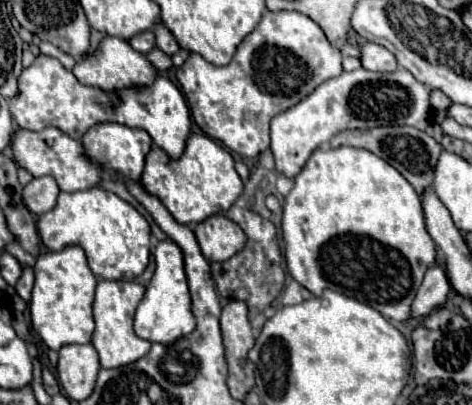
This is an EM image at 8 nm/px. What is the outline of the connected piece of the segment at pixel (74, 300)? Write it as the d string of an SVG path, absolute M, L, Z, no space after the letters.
M68 245L62 251L48 251L38 255L34 265L34 289L30 307L30 321L38 337L54 351L70 343L90 343L94 331L92 301L96 277L92 275L82 247Z

